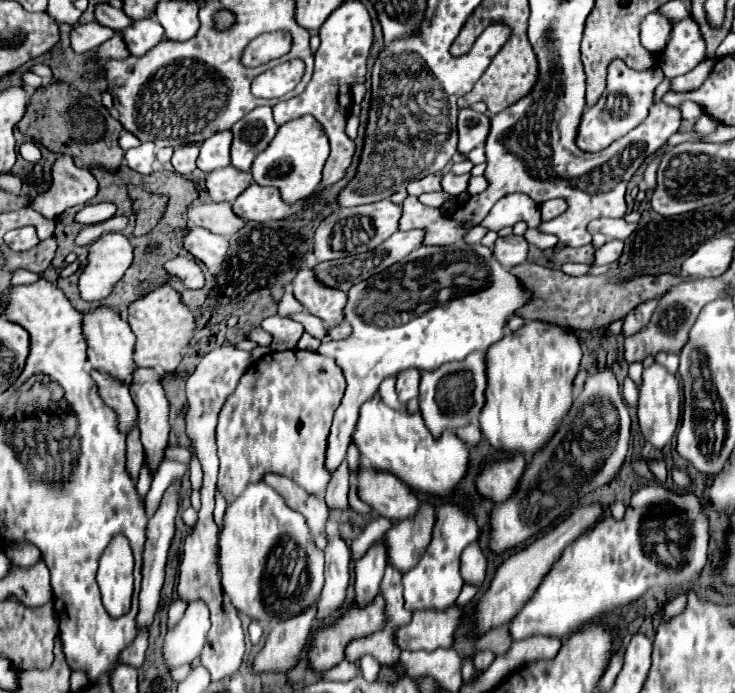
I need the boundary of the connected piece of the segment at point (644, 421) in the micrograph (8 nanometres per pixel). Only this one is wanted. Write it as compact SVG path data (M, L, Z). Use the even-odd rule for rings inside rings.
M654 363L652 367L644 369L640 401L638 401L638 423L646 441L652 443L656 449L664 449L676 435L680 421L680 403L682 403L680 383L676 375L668 373L666 367L662 367L660 363Z

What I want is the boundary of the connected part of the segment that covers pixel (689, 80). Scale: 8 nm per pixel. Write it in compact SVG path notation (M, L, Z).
M704 60L690 72L675 77L670 82L670 90L686 92L699 88L716 63L715 60Z

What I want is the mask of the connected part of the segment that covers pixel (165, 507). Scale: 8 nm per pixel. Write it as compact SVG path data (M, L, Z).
M174 481L170 489L166 489L164 499L160 503L160 509L154 513L154 517L148 521L148 531L146 531L146 545L144 545L144 565L142 565L142 591L140 591L140 613L136 617L138 629L148 627L154 619L154 613L160 605L160 589L164 583L164 567L166 567L166 557L170 549L170 541L174 537L174 517L178 511L178 491L180 491L180 481Z

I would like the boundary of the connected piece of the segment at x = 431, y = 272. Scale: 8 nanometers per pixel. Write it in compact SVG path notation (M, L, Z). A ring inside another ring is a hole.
M458 243L456 247L422 245L400 263L354 285L348 291L348 301L344 307L344 321L350 323L352 333L342 341L326 341L318 349L320 355L332 357L336 361L348 385L328 437L328 473L334 473L346 457L346 449L352 443L352 433L358 421L360 405L378 391L378 385L386 377L396 377L400 371L410 367L432 371L448 361L462 361L474 351L486 351L490 345L504 337L504 325L508 317L526 301L528 293L522 291L520 281L514 279L510 271L500 267L500 263L496 263L488 247L464 243Z

